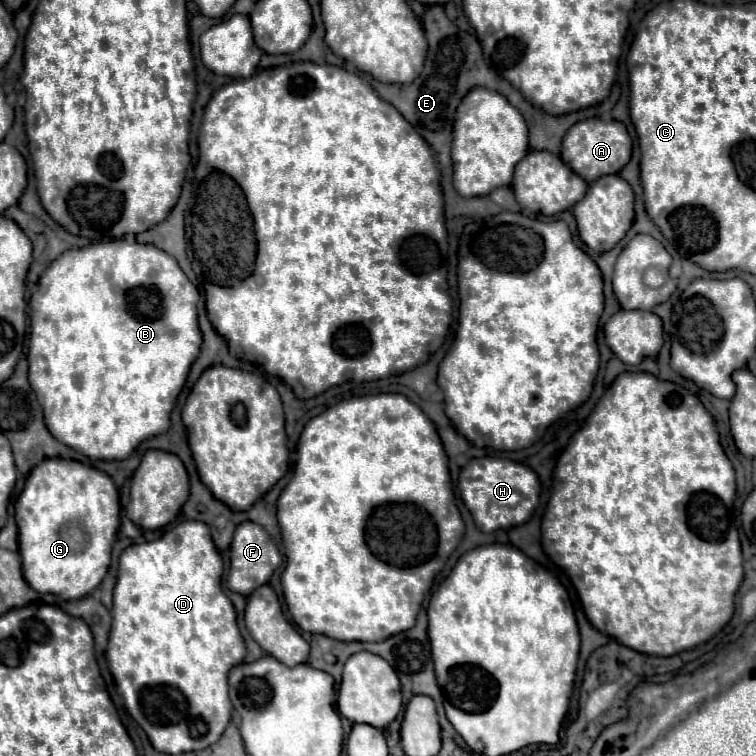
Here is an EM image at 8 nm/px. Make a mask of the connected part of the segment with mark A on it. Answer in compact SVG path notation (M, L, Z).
M598 117L578 121L568 129L562 141L562 161L576 171L584 181L594 181L600 175L612 175L620 173L624 165L632 157L632 139L620 121L602 121Z

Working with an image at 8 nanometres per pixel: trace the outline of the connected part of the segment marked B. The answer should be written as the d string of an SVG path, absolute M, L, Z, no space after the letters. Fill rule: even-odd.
M116 239L116 241L106 241L106 243L94 243L82 249L70 249L70 251L64 251L60 257L56 257L48 265L48 269L42 273L38 281L38 289L30 297L32 327L30 327L30 349L28 349L30 383L32 383L32 389L36 391L38 403L44 409L44 421L46 421L48 431L54 435L54 439L58 439L60 443L68 445L70 449L90 459L120 461L120 459L130 457L130 453L144 439L166 433L170 427L170 413L174 409L178 393L182 391L190 365L194 363L202 347L202 333L200 333L198 315L196 315L198 297L200 297L198 289L190 283L190 279L178 267L176 259L154 245L142 245L142 243L130 243L126 239Z

